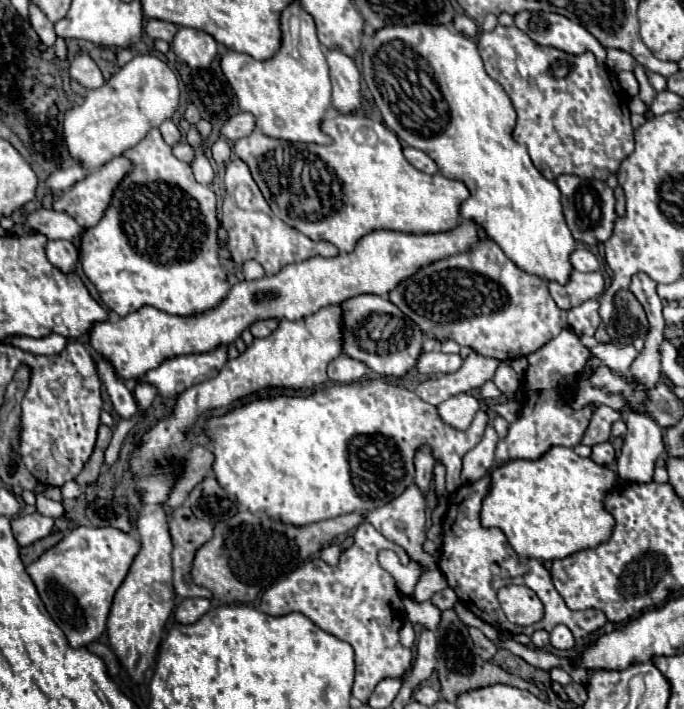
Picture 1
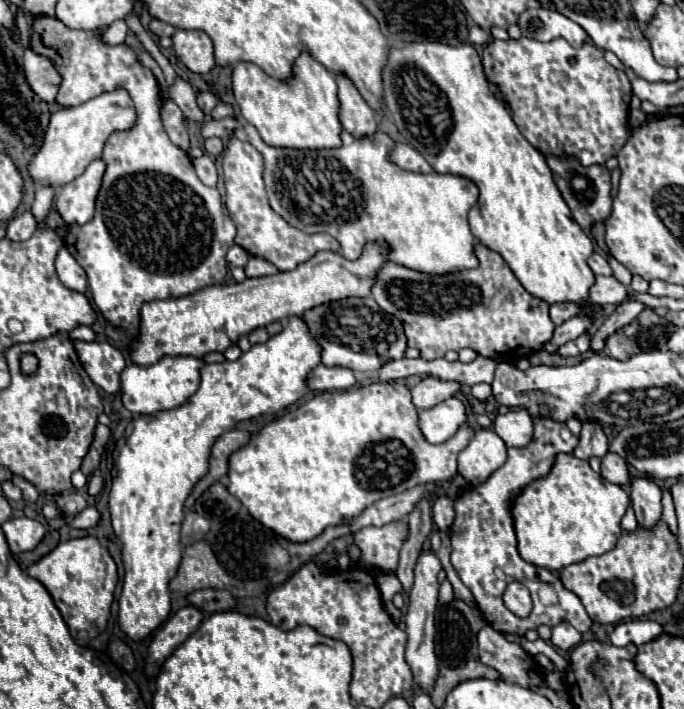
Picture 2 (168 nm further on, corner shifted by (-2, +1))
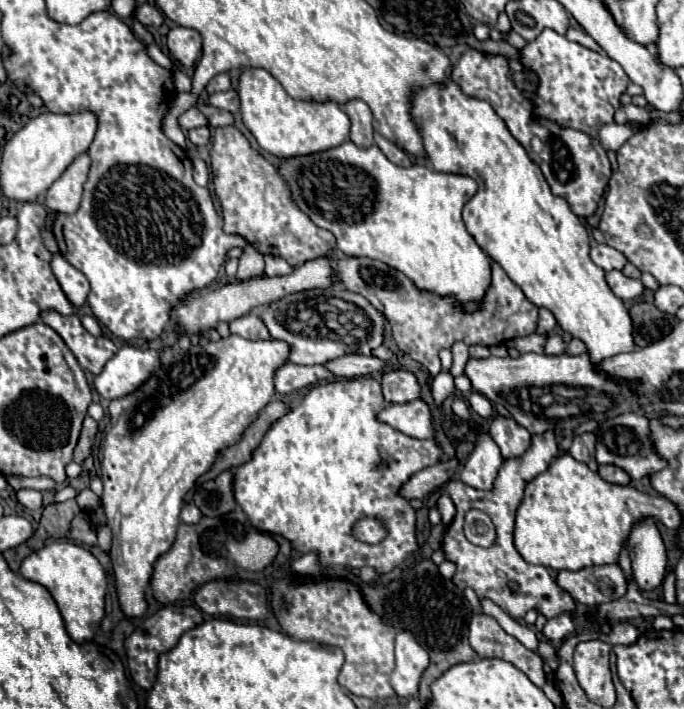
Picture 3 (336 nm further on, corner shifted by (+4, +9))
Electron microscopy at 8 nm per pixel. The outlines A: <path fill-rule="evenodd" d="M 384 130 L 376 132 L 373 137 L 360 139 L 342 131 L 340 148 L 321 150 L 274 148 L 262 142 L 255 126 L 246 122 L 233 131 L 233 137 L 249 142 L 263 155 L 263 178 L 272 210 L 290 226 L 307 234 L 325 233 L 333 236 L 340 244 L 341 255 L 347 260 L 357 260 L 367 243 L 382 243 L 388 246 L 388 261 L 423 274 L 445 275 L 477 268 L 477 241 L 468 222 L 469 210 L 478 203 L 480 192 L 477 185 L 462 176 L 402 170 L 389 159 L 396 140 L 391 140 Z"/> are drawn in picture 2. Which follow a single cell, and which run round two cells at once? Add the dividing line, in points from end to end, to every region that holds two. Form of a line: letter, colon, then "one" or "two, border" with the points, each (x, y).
A: one

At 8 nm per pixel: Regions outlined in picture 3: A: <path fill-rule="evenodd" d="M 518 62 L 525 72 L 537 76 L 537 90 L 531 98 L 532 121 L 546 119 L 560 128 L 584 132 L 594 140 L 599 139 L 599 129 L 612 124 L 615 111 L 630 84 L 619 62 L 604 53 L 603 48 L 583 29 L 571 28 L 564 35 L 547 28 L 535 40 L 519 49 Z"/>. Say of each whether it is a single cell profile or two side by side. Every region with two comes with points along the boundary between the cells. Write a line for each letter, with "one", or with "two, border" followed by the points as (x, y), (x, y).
A: two, border (564, 35), (594, 51), (603, 53)

